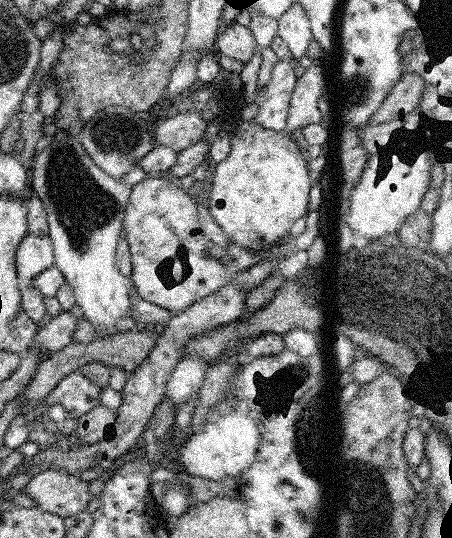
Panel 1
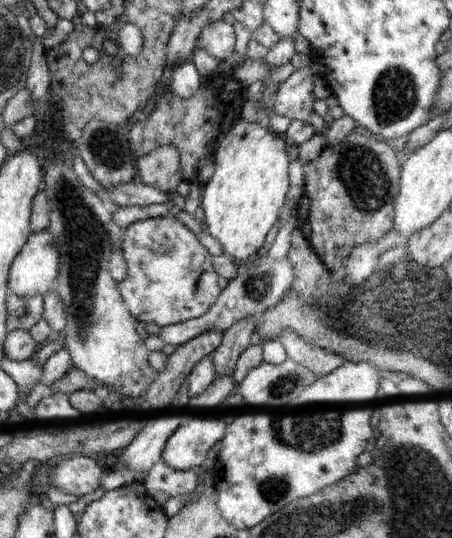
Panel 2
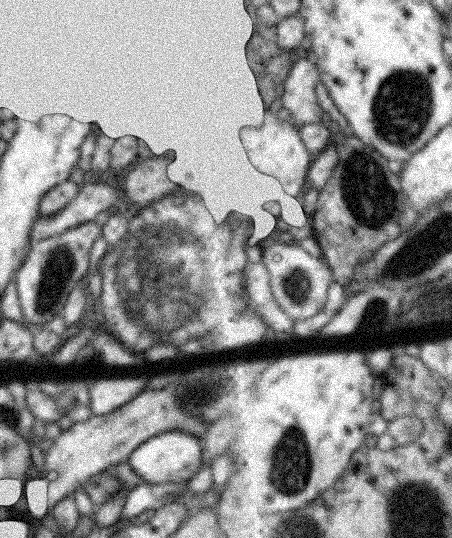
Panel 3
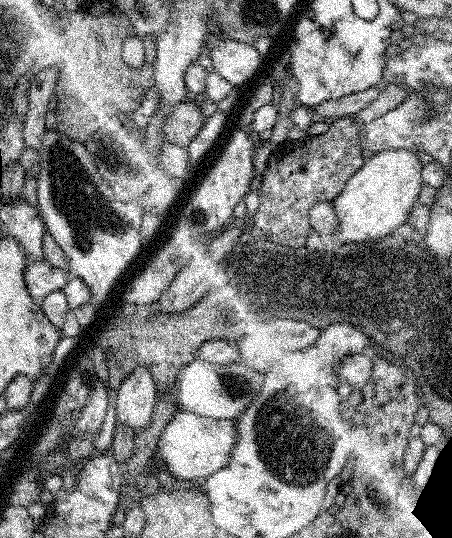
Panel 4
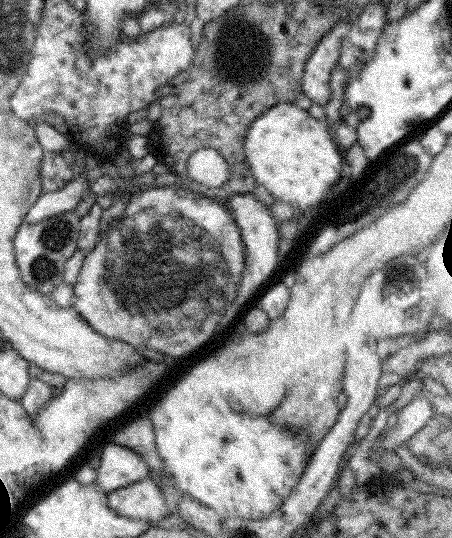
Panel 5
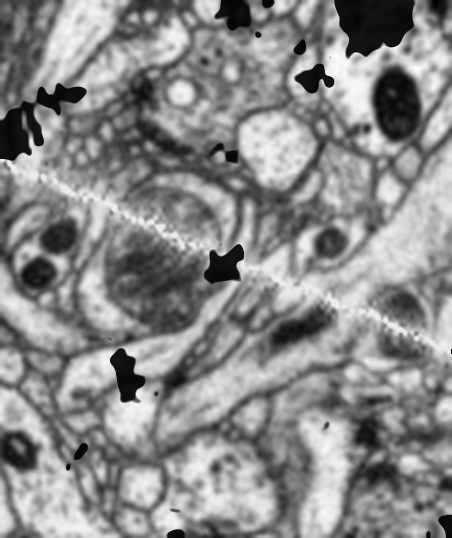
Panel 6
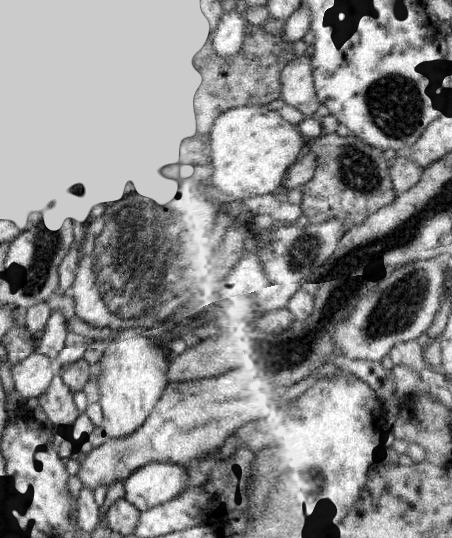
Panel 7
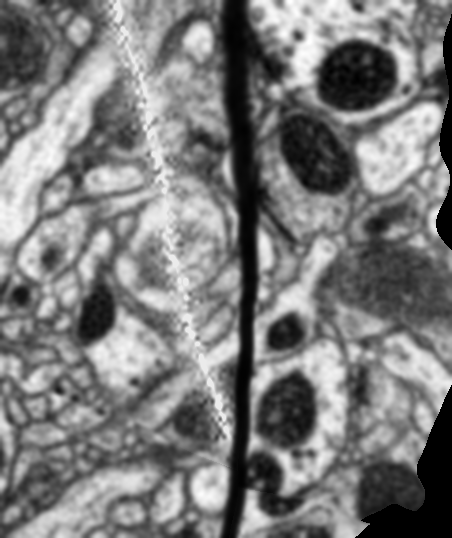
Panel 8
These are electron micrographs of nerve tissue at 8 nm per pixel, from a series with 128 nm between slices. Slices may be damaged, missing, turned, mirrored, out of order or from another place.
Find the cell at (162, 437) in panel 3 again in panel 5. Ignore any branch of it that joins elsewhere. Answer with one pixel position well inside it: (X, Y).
(117, 468)

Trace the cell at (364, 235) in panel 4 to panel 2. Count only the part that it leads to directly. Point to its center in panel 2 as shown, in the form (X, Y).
(431, 180)

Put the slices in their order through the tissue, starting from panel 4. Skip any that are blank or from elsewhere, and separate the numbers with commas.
4, 1, 2, 8, 3, 7, 6, 5

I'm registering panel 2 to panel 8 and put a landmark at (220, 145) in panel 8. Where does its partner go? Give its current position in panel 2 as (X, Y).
(211, 186)

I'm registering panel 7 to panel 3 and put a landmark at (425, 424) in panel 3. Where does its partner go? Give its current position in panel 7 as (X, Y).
(438, 447)

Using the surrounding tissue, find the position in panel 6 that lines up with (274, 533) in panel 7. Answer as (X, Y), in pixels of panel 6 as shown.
(257, 532)

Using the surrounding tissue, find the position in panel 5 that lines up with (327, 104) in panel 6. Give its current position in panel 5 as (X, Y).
(340, 113)

